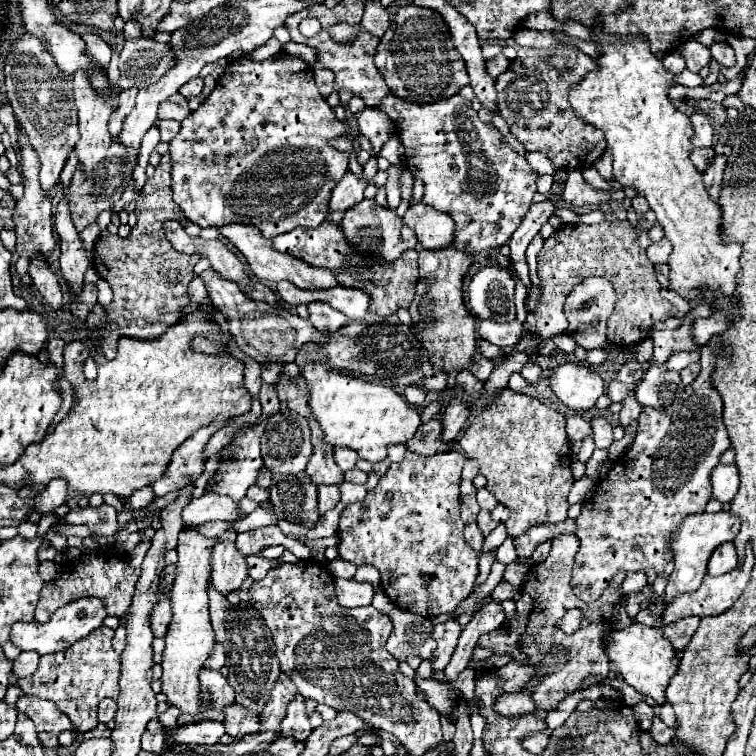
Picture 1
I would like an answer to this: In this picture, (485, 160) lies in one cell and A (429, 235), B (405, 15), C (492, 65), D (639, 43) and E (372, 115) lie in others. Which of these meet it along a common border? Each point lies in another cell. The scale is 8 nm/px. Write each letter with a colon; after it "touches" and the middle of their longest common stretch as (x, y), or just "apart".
A: touches (444, 214)
B: touches (420, 102)
C: apart
D: apart
E: touches (388, 117)

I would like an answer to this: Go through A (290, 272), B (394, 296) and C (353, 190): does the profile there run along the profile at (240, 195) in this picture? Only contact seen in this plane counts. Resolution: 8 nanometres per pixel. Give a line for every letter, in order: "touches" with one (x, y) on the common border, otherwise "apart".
A: touches (248, 224)
B: touches (298, 227)
C: touches (333, 188)

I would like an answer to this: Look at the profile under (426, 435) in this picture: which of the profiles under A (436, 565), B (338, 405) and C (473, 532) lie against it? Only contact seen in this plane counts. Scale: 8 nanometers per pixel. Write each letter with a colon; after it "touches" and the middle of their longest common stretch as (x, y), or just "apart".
A: touches (433, 454)
B: touches (413, 434)
C: apart

